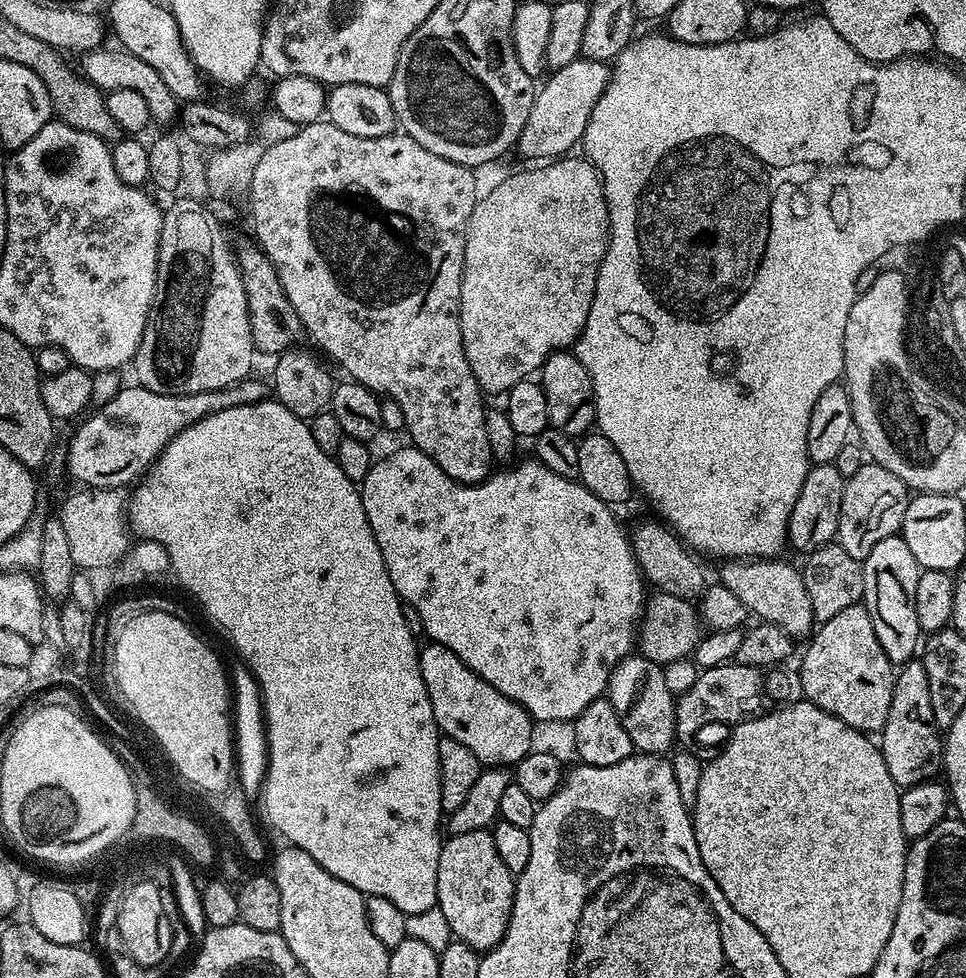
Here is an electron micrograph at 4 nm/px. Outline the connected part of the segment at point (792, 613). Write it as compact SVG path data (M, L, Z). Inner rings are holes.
M728 558L720 568L719 583L726 586L742 602L753 617L765 624L777 624L793 641L811 637L814 625L814 606L806 594L804 573L799 567L787 564L784 558Z

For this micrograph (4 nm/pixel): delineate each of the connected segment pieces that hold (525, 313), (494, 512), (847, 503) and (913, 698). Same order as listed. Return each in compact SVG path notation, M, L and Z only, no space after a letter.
M568 154L541 163L539 166L528 166L525 172L516 172L496 184L488 193L481 195L470 214L468 232L464 235L464 277L460 283L460 325L462 326L462 346L466 350L466 362L470 362L470 370L485 393L500 392L507 394L518 382L529 379L539 373L546 358L555 352L571 349L586 326L586 314L590 314L590 306L594 302L594 290L598 282L598 270L604 261L608 249L608 203L604 197L604 183L600 180L600 172L591 160L576 154Z
M414 446L407 447L400 448L381 460L379 457L366 478L358 484L370 530L374 530L378 550L382 550L382 562L386 562L386 574L390 574L394 590L404 604L418 610L418 618L422 618L424 627L423 635L428 636L431 643L446 646L446 650L458 654L460 661L474 670L478 678L490 682L494 690L522 705L533 721L575 721L582 710L590 706L590 702L601 699L607 693L608 679L616 669L616 663L629 655L637 643L638 625L644 615L646 579L633 552L633 541L616 521L616 516L612 513L615 511L594 494L590 494L590 490L586 490L579 479L562 478L554 474L554 470L546 470L546 466L542 466L535 458L522 462L520 460L503 470L493 471L480 484L460 484L447 476L425 452L418 451Z
M867 461L857 473L845 479L837 541L852 558L862 562L878 542L899 533L909 499L907 484L896 474Z
M920 658L909 660L896 672L894 694L890 698L890 714L886 714L884 728L878 734L878 747L886 762L886 770L890 770L890 778L894 778L896 787L901 790L921 784L923 780L931 780L941 771L944 740L941 729L935 722L933 707L930 704L930 683L926 678L926 667Z

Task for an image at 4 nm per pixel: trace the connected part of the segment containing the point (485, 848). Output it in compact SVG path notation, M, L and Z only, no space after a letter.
M470 830L470 834L449 835L441 843L436 902L457 941L472 947L479 954L489 952L491 948L498 946L498 942L506 934L506 926L510 922L515 893L516 876L510 870L506 870L502 858L498 858L498 850L494 846L491 831Z

